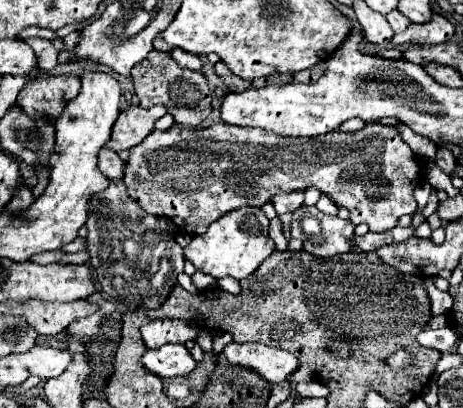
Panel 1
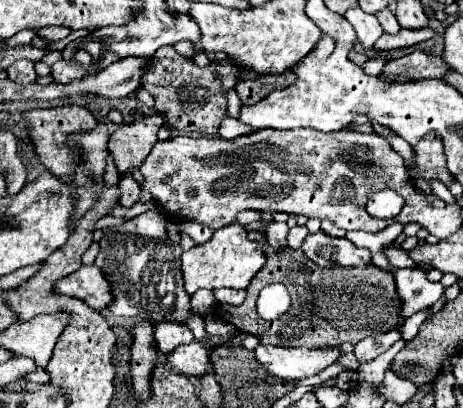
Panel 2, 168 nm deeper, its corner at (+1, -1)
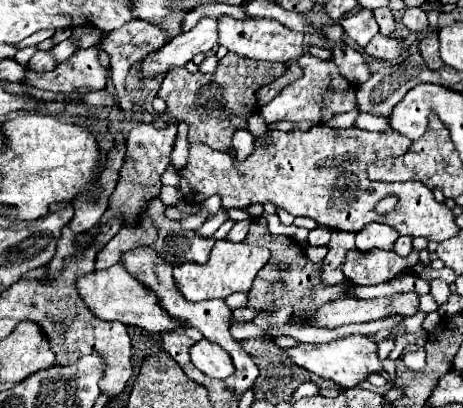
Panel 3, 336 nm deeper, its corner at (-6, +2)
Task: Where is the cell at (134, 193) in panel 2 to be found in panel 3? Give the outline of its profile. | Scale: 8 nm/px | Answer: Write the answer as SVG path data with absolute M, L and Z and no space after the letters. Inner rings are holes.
M152 198L148 200L146 204L146 212L144 216L140 216L140 222L128 222L120 228L120 232L98 252L96 256L96 270L104 270L116 262L120 262L120 254L126 252L126 250L132 250L136 246L152 246L156 248L158 252L162 252L162 258L172 262L172 264L182 264L182 262L198 262L198 264L204 264L208 260L208 254L212 250L212 244L218 240L218 238L226 238L226 234L232 230L232 226L236 224L234 220L226 220L218 232L212 236L212 238L202 238L198 236L196 232L186 232L178 222L174 220L168 220L164 216L164 210L166 206L158 200L158 198Z

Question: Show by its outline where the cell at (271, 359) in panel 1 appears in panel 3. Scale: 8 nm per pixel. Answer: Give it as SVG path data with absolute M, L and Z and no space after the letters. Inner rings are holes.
M348 336L324 344L296 344L284 348L284 354L288 354L296 366L346 388L354 388L360 380L368 378L372 372L382 372L382 362L378 360L376 354L376 344L370 342L366 336Z

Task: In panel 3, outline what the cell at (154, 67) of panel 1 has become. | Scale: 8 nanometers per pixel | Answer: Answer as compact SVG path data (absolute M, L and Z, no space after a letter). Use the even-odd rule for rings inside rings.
M228 52L220 62L214 74L190 74L186 68L166 72L158 96L166 102L166 110L162 118L166 122L186 122L188 124L188 140L202 142L216 150L232 148L232 134L236 128L246 128L246 120L254 114L256 108L256 90L264 84L270 84L286 70L284 64L260 62L244 56L236 56Z

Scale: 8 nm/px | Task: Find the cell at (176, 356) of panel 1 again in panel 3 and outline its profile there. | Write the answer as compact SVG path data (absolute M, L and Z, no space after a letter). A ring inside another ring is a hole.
M202 338L190 348L190 358L192 358L192 364L210 378L224 380L228 378L228 374L234 372L234 364L228 352L218 344L208 342L206 338Z

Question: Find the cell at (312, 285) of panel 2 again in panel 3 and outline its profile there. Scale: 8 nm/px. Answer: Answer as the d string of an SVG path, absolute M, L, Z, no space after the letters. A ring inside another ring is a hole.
M264 220L252 222L250 232L248 232L248 236L246 236L244 242L256 244L256 246L264 246L264 248L268 248L270 254L272 254L270 260L268 260L268 264L258 272L258 276L256 276L256 280L254 280L254 286L252 286L250 292L248 292L248 308L252 308L252 310L262 310L262 308L270 306L270 300L276 300L276 308L280 308L286 300L290 300L290 304L294 306L290 324L304 326L306 320L312 320L312 316L316 314L316 310L318 310L320 306L324 306L324 304L328 304L328 302L332 302L332 300L338 300L338 298L350 298L350 296L352 296L350 292L352 292L354 286L352 286L350 280L342 280L342 282L338 282L338 284L334 284L334 286L326 286L326 284L322 282L322 278L320 278L320 264L302 262L302 268L300 268L300 260L298 260L298 252L300 252L300 250L296 250L296 256L294 256L292 250L286 252L286 248L294 248L292 240L284 240L284 236L274 236L274 234L270 234L270 232L268 232L268 224L266 224ZM278 280L288 286L288 290L284 292L282 298L274 298L272 292L270 292L270 284L272 284L272 282L278 282Z

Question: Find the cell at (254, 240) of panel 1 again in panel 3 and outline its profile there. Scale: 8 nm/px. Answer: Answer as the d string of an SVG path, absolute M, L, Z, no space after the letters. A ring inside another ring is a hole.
M226 238L216 240L210 258L206 264L194 264L184 262L176 268L176 286L180 286L180 292L190 302L202 302L210 298L226 298L232 292L248 292L252 288L252 282L258 274L258 270L268 262L270 252L258 246L250 246L246 242L230 242Z

